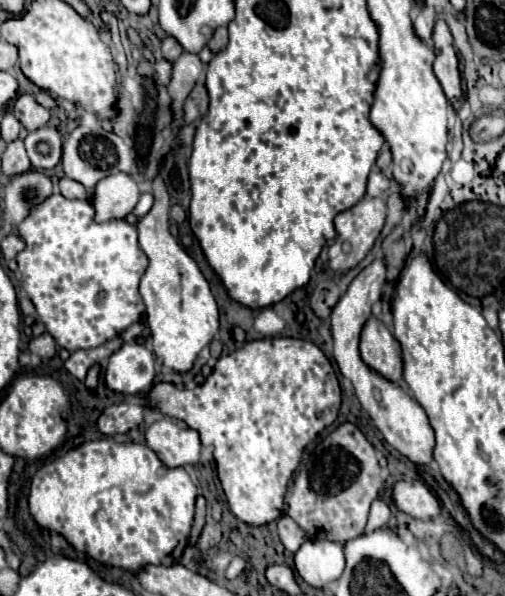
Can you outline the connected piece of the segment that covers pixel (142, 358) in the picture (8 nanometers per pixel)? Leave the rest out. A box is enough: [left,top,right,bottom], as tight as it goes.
[107,343,155,395]

